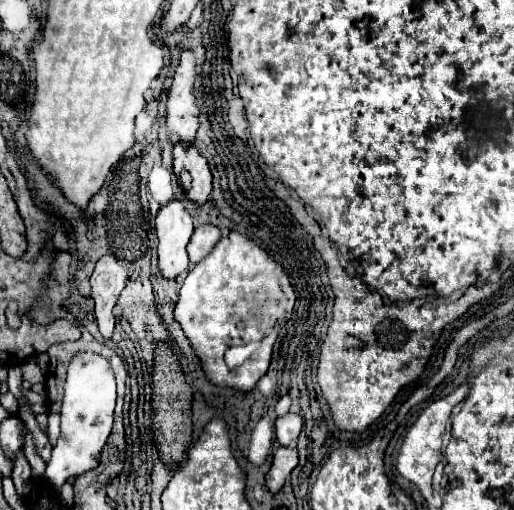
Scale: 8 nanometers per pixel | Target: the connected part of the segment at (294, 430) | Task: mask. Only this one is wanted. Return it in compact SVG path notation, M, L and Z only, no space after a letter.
M287 413L283 417L277 417L277 421L275 421L277 441L281 445L291 445L299 437L301 427L303 427L303 419L295 413Z

